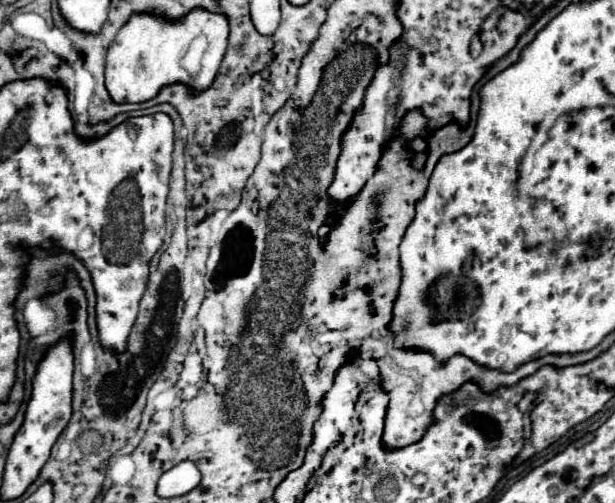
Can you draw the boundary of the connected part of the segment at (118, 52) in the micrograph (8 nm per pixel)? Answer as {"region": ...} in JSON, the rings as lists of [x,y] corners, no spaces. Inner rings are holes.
{"region":[[[191,9],[179,19],[167,19],[155,13],[135,13],[119,29],[115,41],[107,51],[105,67],[105,87],[109,89],[113,101],[141,103],[159,93],[161,87],[173,81],[187,83],[193,89],[207,89],[221,65],[229,39],[229,19],[223,13],[213,13],[207,9]],[[195,39],[205,39],[205,49],[197,61],[197,73],[191,73],[183,63],[189,55],[189,47]]]}

